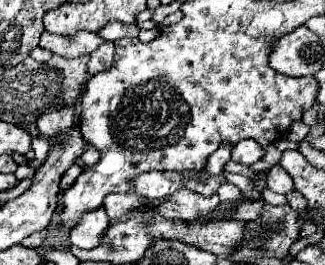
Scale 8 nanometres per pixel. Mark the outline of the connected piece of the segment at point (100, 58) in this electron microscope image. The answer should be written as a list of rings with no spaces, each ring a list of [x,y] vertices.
[[[105,41],[99,45],[99,49],[95,49],[89,57],[89,63],[87,63],[87,73],[89,75],[97,75],[99,71],[105,71],[111,67],[111,61],[115,57],[115,47],[111,41]]]

